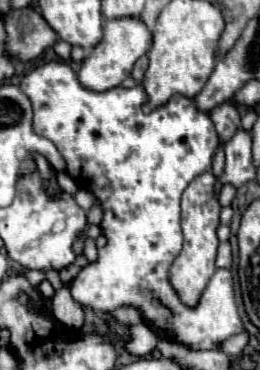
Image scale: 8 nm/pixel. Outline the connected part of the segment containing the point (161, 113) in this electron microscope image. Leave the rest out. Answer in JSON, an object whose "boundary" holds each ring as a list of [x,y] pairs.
{"boundary":[[[50,61],[36,67],[22,79],[20,89],[32,101],[34,133],[50,139],[58,147],[62,159],[66,159],[66,173],[74,179],[78,189],[90,191],[100,201],[104,213],[100,227],[106,245],[98,249],[96,263],[82,267],[80,273],[66,283],[72,299],[94,311],[124,305],[136,307],[160,337],[168,337],[192,351],[220,349],[228,337],[242,333],[244,325],[238,313],[230,269],[216,269],[194,307],[188,307],[178,299],[168,277],[168,269],[182,249],[180,195],[196,175],[210,169],[212,155],[220,143],[210,113],[200,111],[194,99],[184,95],[174,95],[166,105],[144,113],[142,105],[148,103],[148,95],[142,85],[132,89],[114,87],[108,91],[90,91],[82,87],[76,71],[64,61]]]}

